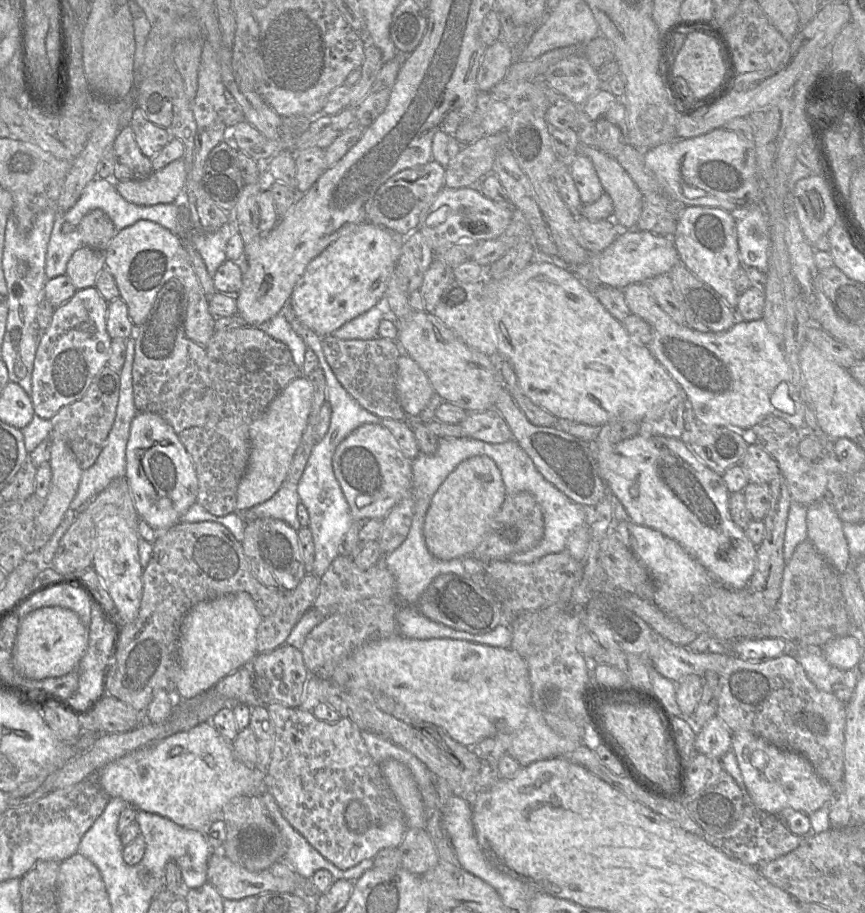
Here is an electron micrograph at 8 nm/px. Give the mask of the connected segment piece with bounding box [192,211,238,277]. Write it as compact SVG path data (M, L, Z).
M229 213L228 224L224 224L215 232L196 232L192 229L192 243L201 255L207 271L214 276L218 267L227 260L226 246L234 233L238 233L234 213Z

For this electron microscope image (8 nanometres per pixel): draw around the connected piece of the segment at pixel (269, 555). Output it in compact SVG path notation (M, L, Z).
M275 518L259 520L261 556L282 590L295 589L307 574L300 551L298 531Z

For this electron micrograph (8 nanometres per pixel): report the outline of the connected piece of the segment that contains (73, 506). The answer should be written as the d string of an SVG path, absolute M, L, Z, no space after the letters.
M132 336L126 340L126 359L120 371L120 395L115 421L96 462L83 471L77 493L70 504L70 510L75 510L76 515L81 513L90 501L102 492L114 479L125 476L126 474L126 447L130 436L132 420L138 413L134 403L132 378L134 357L135 339Z

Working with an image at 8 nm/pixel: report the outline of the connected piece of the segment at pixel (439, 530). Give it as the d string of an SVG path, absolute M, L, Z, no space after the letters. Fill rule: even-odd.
M474 456L461 462L439 487L427 511L423 533L429 552L444 561L471 555L505 498L501 472L491 458Z

